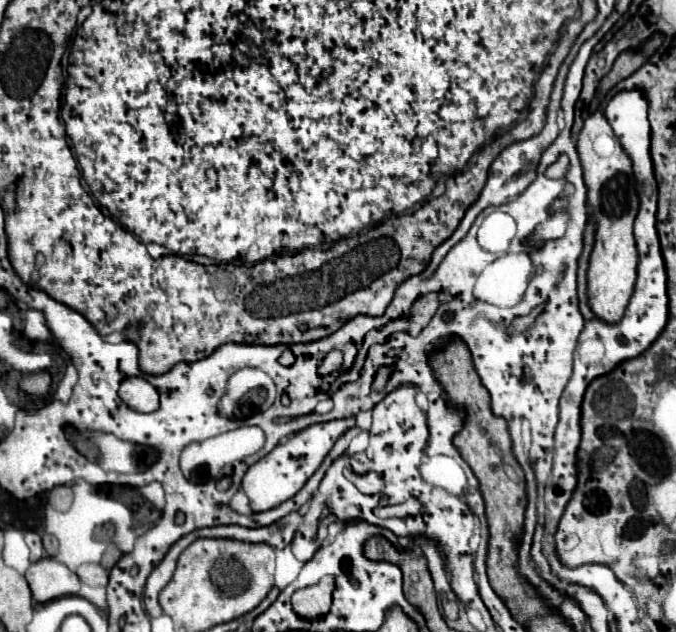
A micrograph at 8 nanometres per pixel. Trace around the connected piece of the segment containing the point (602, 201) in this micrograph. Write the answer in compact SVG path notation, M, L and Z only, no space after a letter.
M603 109L593 113L579 137L577 137L577 153L581 157L585 187L587 187L587 203L593 213L595 229L595 245L589 257L587 271L587 297L589 307L601 321L617 323L621 321L629 297L633 293L633 285L637 279L637 247L633 239L633 221L639 209L639 197L635 189L635 179L631 171L631 159L621 149L617 137L613 135Z

